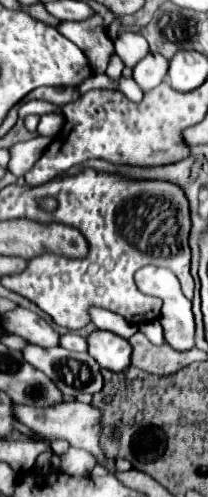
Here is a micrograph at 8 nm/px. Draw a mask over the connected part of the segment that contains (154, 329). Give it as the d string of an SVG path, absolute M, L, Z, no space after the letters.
M158 320L154 322L144 322L138 326L140 332L144 332L144 336L152 342L152 344L164 344L164 336L162 336L162 326Z

